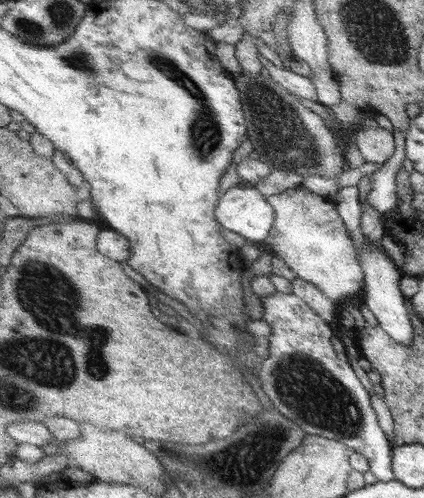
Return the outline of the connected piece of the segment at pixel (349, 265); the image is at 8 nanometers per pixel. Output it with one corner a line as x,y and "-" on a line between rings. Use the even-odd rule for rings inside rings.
301,184
267,198
276,208
275,229
271,233
270,240
276,255
282,258
298,277
318,285
340,308
351,300
361,303
366,289
366,271
360,262
358,248
354,246
354,240
348,234
348,227
340,216
335,201
330,197
313,193

